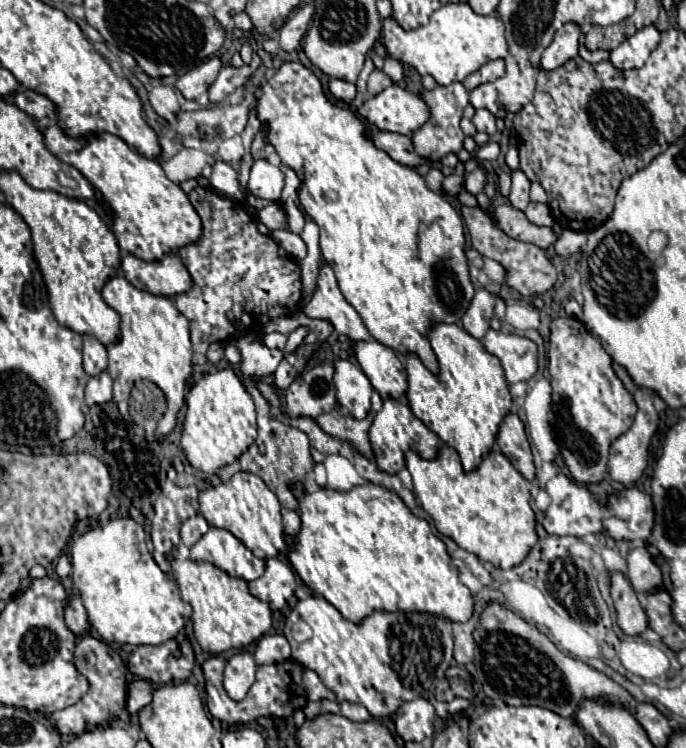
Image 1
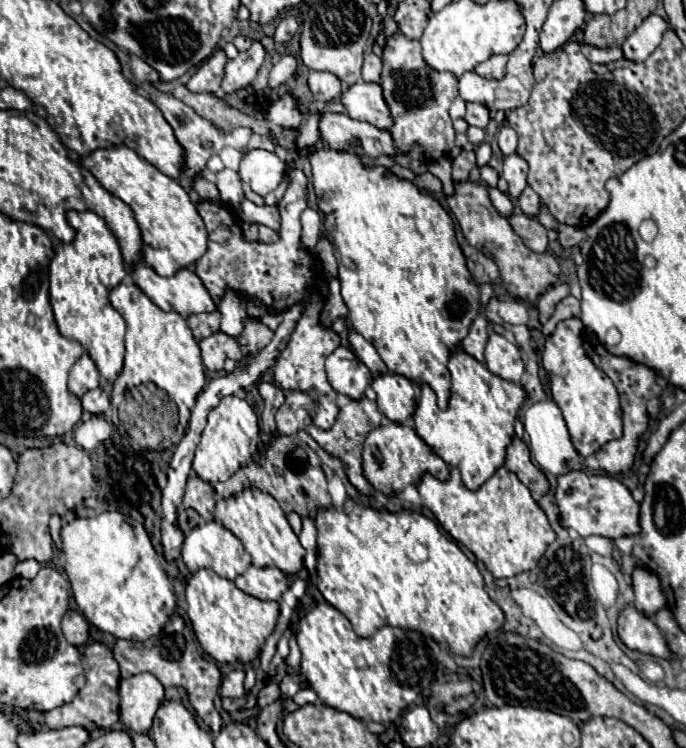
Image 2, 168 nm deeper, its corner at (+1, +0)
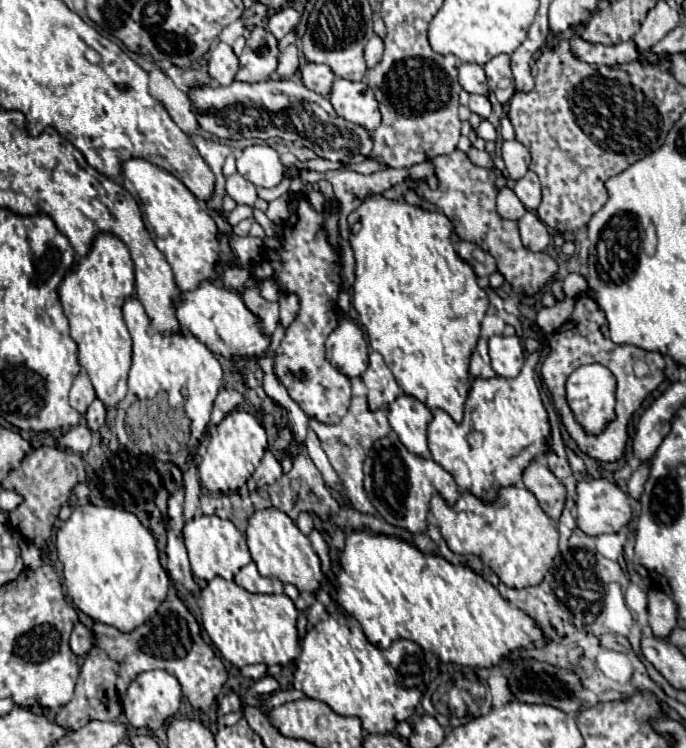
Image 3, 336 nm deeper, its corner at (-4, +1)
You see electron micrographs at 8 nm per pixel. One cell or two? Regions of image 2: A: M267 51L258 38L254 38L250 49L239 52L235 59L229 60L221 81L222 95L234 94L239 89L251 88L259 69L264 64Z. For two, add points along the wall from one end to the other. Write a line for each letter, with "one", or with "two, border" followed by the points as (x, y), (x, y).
A: one

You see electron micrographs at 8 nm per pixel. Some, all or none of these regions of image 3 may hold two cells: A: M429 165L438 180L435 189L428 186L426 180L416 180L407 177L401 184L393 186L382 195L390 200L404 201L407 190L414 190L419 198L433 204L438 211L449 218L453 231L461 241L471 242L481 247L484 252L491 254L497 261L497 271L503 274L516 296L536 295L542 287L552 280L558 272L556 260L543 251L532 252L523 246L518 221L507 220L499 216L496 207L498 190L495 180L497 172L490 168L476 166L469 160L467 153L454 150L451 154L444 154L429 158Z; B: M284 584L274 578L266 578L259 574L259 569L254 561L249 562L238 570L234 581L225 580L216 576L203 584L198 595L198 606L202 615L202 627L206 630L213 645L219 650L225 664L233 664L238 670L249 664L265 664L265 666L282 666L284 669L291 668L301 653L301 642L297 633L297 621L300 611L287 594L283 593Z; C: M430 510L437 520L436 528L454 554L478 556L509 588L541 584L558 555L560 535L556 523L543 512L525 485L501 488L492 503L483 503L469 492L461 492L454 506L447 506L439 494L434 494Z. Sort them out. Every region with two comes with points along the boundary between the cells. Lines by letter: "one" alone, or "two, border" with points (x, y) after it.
A: one
B: two, border (233, 581), (254, 593), (282, 593)
C: one

